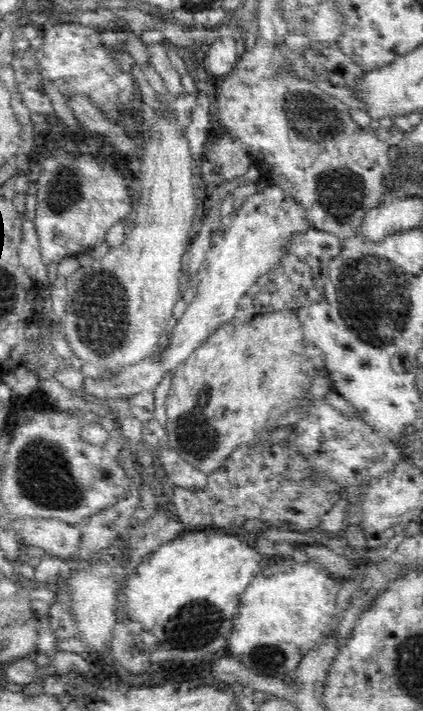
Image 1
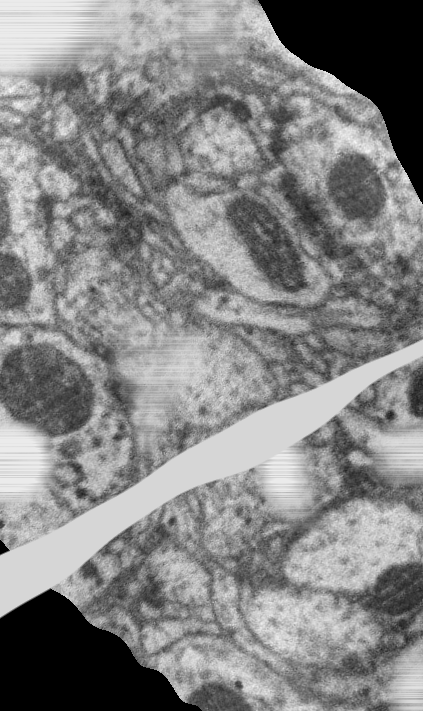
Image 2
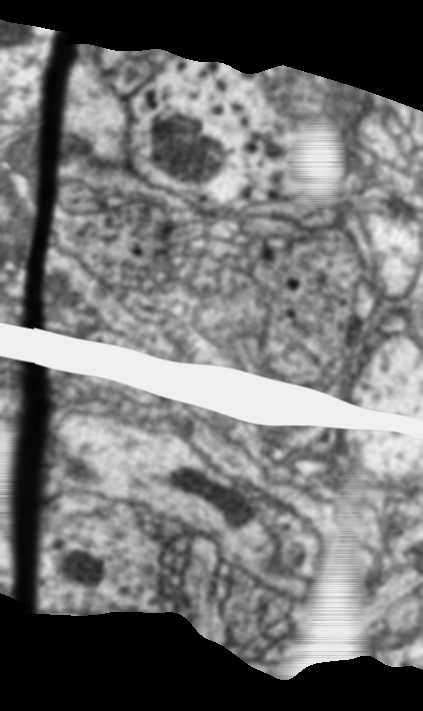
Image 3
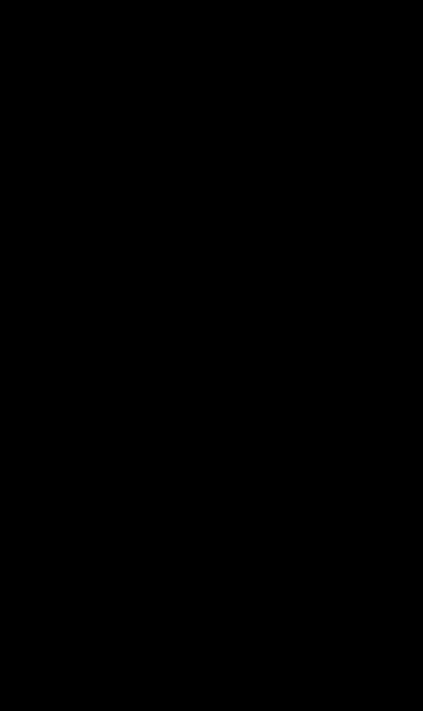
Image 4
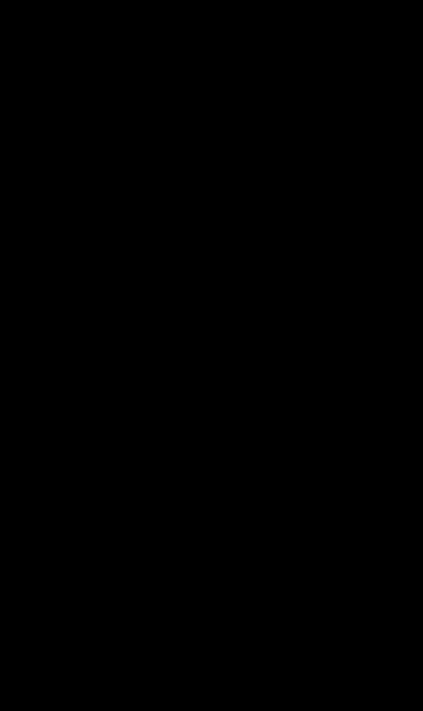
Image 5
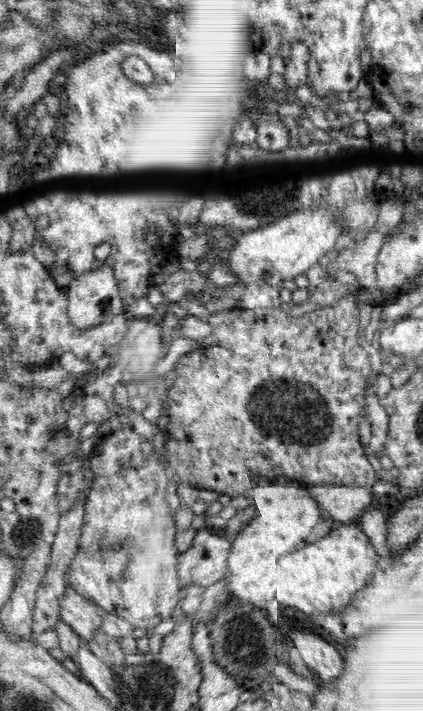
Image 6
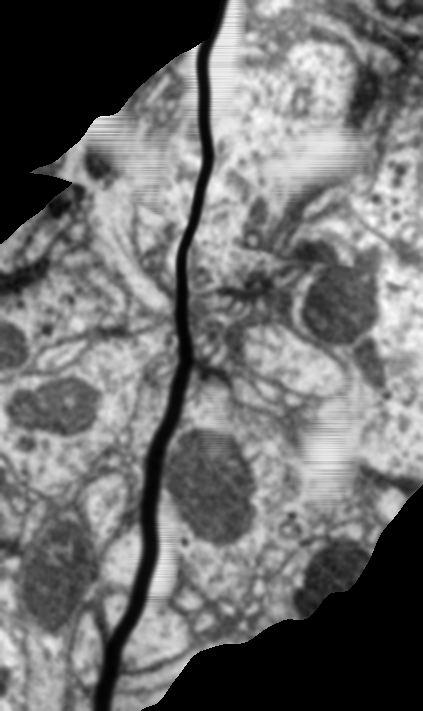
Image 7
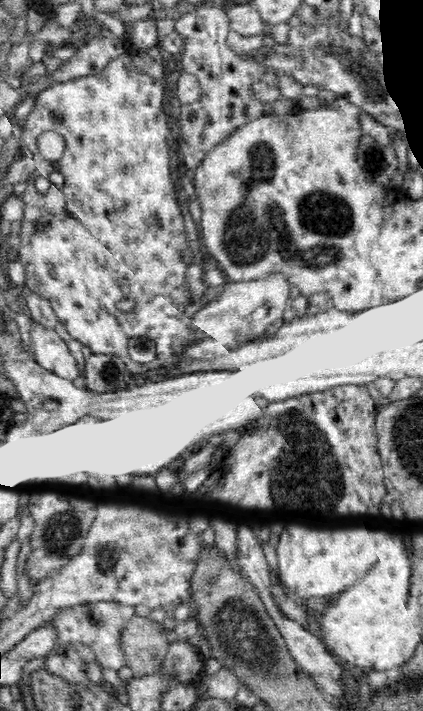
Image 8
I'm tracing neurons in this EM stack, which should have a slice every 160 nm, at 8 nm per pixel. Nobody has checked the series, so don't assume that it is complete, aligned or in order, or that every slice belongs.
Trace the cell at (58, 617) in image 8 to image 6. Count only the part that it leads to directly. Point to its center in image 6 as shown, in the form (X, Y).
(81, 613)

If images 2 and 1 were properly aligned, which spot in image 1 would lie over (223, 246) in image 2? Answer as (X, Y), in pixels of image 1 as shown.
(138, 304)

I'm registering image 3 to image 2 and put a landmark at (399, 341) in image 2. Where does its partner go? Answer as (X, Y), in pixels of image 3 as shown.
(237, 561)

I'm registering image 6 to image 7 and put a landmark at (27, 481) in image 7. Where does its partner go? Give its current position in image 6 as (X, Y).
(150, 628)

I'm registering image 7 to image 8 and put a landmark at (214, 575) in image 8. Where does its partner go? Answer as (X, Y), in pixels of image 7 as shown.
(79, 497)

